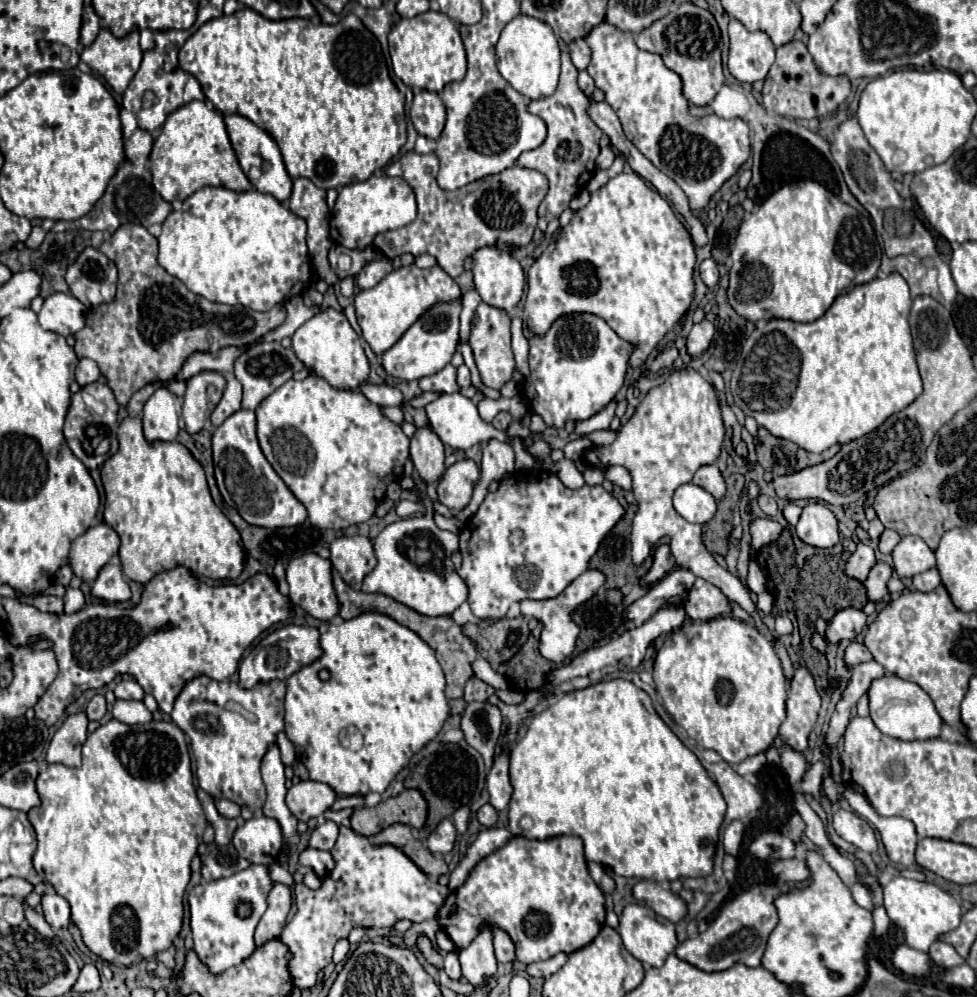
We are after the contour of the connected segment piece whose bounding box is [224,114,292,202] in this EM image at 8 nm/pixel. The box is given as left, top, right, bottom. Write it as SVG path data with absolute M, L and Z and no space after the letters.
M226 114L224 116L224 124L226 124L226 130L228 130L228 136L230 136L230 142L232 142L232 148L236 152L236 158L242 166L242 170L248 174L248 170L252 166L258 166L262 176L258 178L258 182L254 184L254 188L258 192L264 192L264 194L272 194L278 202L284 202L288 200L290 192L292 192L292 178L288 176L286 168L284 168L284 162L282 162L282 156L280 156L280 150L276 146L276 142L272 140L272 136L268 132L264 132L262 128L258 128L256 124L252 124L248 118L240 116L240 114Z

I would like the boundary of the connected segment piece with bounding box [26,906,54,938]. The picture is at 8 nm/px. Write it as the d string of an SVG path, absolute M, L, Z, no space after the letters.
M26 906L26 920L28 920L28 924L30 924L34 930L38 930L42 936L54 938L54 932L52 932L52 928L48 926L48 922L44 920L44 916L42 916L42 914L38 916L30 906Z

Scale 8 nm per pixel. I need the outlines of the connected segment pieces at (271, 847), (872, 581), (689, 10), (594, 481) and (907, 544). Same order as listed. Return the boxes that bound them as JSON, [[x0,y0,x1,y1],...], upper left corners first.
[[234,814,282,864],[864,562,892,602],[636,4,724,106],[584,468,604,486],[892,536,936,578]]

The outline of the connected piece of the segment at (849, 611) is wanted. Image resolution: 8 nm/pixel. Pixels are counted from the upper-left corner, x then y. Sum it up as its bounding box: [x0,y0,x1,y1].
[824,608,866,644]

